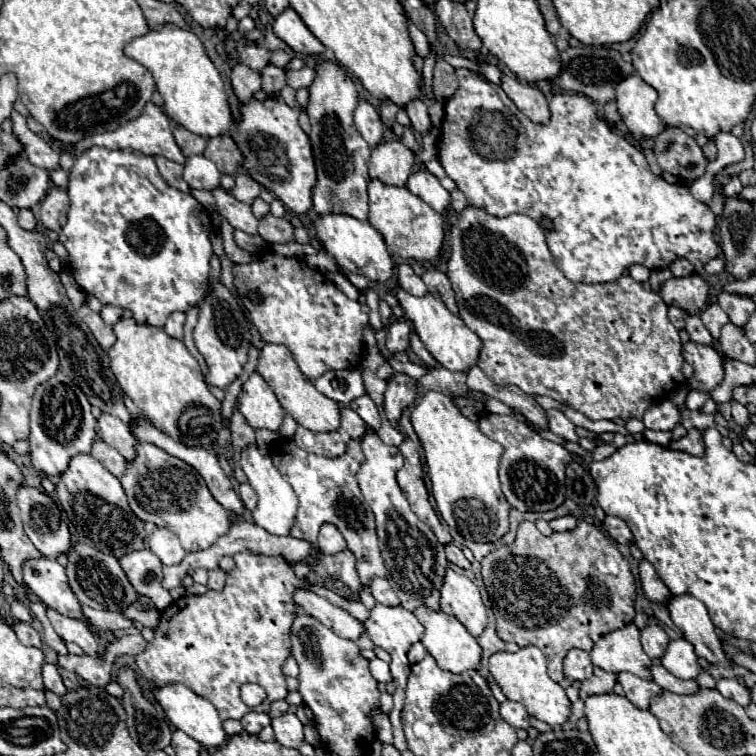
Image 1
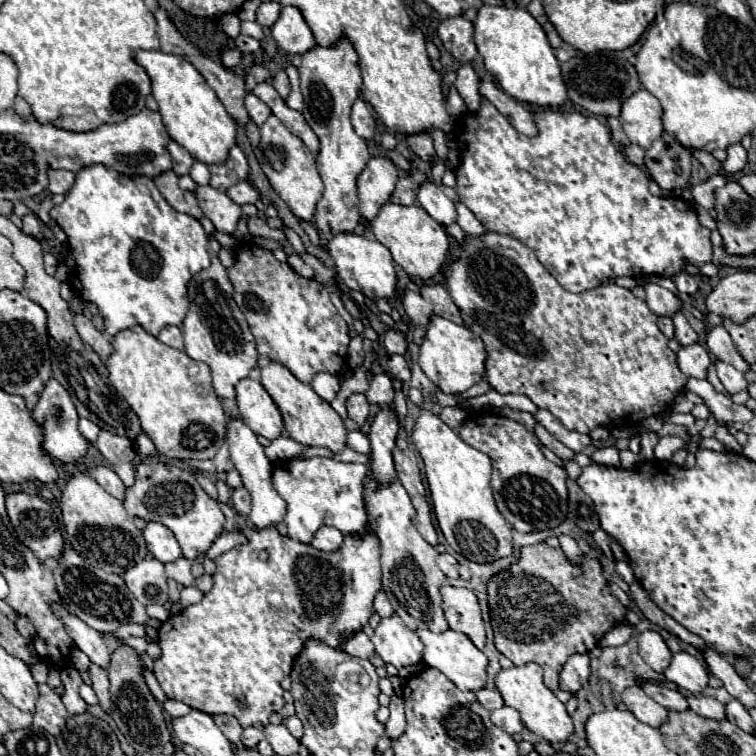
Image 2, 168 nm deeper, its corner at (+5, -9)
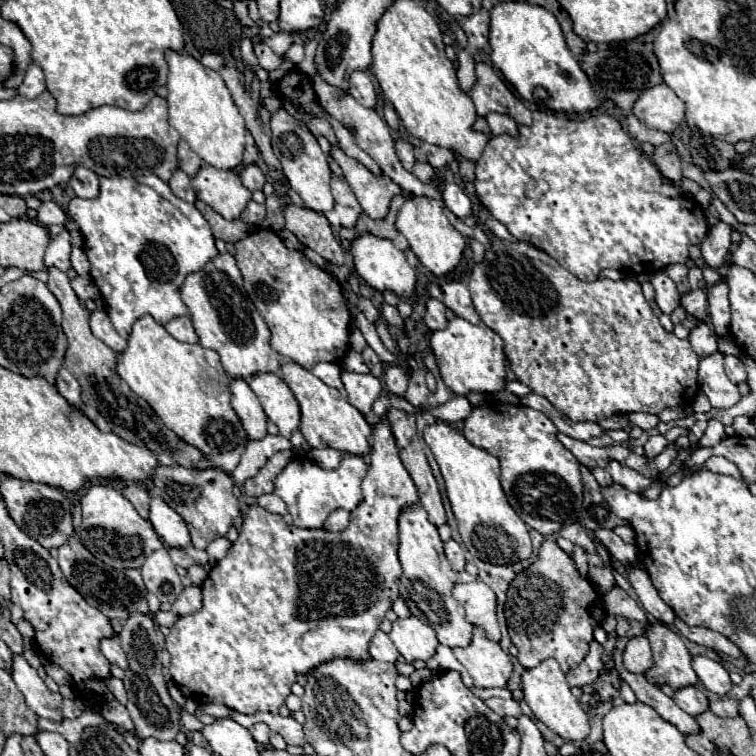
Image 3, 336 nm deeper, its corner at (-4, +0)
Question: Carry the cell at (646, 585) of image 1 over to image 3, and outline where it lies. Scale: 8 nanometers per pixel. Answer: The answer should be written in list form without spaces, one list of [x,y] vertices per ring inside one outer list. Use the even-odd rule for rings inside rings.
[[[675,619],[675,627],[677,627],[677,631],[679,631],[685,639],[689,639],[689,641],[693,641],[693,643],[711,647],[711,649],[715,649],[717,653],[723,653],[723,655],[729,655],[729,657],[745,659],[743,651],[741,651],[735,643],[731,643],[727,637],[723,637],[721,633],[715,633],[715,631],[711,631],[711,629],[705,629],[705,627],[689,627],[689,625],[683,623],[681,619]]]

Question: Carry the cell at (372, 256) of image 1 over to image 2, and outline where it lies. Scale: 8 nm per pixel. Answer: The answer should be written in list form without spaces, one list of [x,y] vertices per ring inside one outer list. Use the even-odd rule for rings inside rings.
[[[340,232],[328,240],[326,250],[330,252],[330,256],[334,260],[338,276],[344,280],[344,284],[350,290],[360,290],[368,298],[390,298],[390,296],[394,296],[396,272],[392,266],[390,250],[386,246],[382,246],[376,240],[368,240],[364,236],[358,236],[358,234]]]

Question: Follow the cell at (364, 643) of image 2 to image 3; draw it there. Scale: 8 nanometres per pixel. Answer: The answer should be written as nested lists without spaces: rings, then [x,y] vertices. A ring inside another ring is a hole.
[[[383,631],[375,633],[375,637],[371,641],[371,647],[369,647],[369,653],[371,653],[373,659],[387,661],[387,663],[397,663],[397,659],[399,659],[397,647],[391,643],[391,639]]]

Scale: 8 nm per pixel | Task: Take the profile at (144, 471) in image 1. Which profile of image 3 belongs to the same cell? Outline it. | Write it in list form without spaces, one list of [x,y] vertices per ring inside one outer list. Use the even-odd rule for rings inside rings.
[[[157,467],[153,473],[153,495],[159,495],[165,499],[165,503],[185,519],[193,545],[197,549],[205,549],[213,539],[225,537],[229,527],[233,525],[235,517],[241,515],[239,501],[233,495],[233,481],[227,473],[221,471],[195,471],[185,467]]]

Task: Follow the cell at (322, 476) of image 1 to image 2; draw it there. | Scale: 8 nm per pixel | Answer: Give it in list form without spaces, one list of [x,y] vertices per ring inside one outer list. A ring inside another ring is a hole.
[[[294,458],[286,466],[276,466],[272,472],[272,482],[288,504],[288,514],[284,518],[288,538],[310,544],[320,526],[332,526],[344,536],[364,536],[368,516],[362,500],[362,484],[366,476],[368,466],[356,462],[338,462],[334,458]]]

